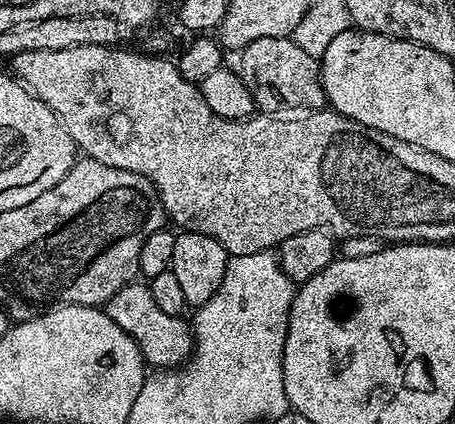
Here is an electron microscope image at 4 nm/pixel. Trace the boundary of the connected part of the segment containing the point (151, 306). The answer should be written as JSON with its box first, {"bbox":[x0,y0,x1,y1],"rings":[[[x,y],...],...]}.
{"bbox":[104,281,194,369],"rings":[[[135,281],[124,285],[108,302],[104,304],[104,310],[132,341],[142,351],[142,357],[147,364],[154,369],[174,369],[186,362],[190,352],[194,350],[194,336],[189,322],[185,318],[164,313],[159,309],[156,300],[152,298],[149,286],[145,282]]]}

